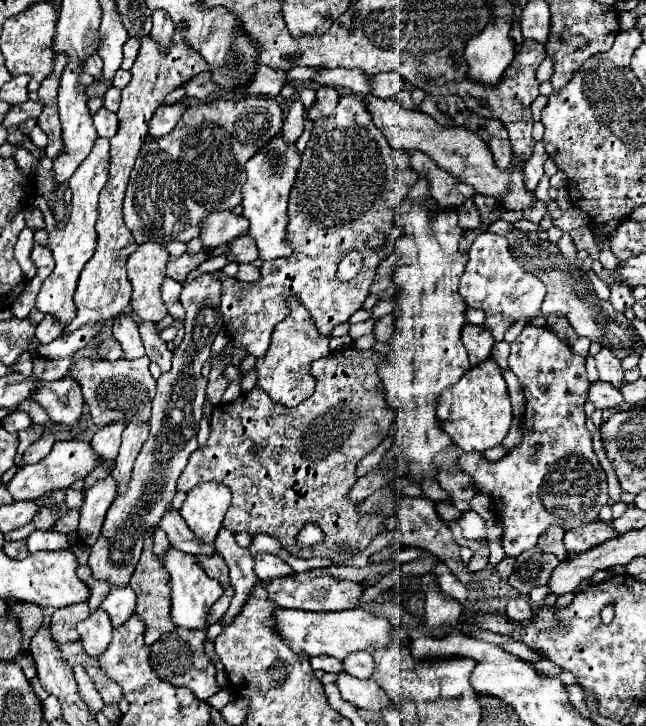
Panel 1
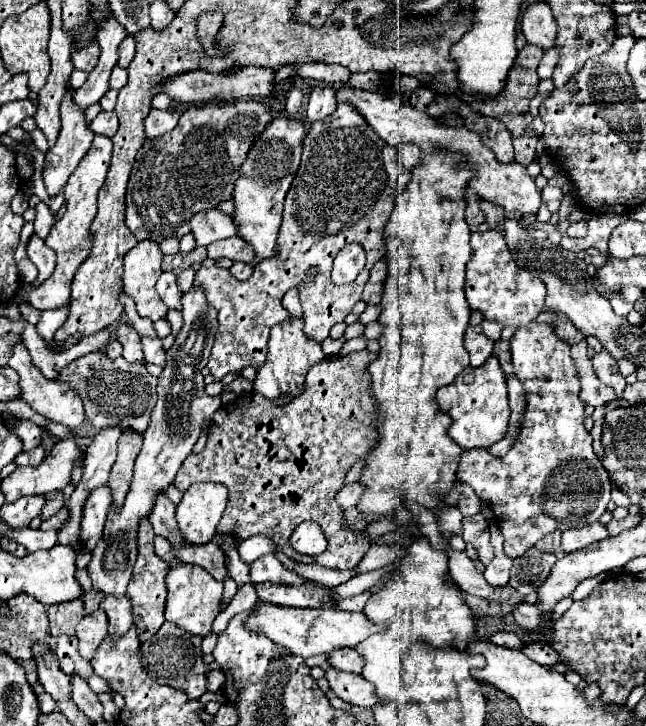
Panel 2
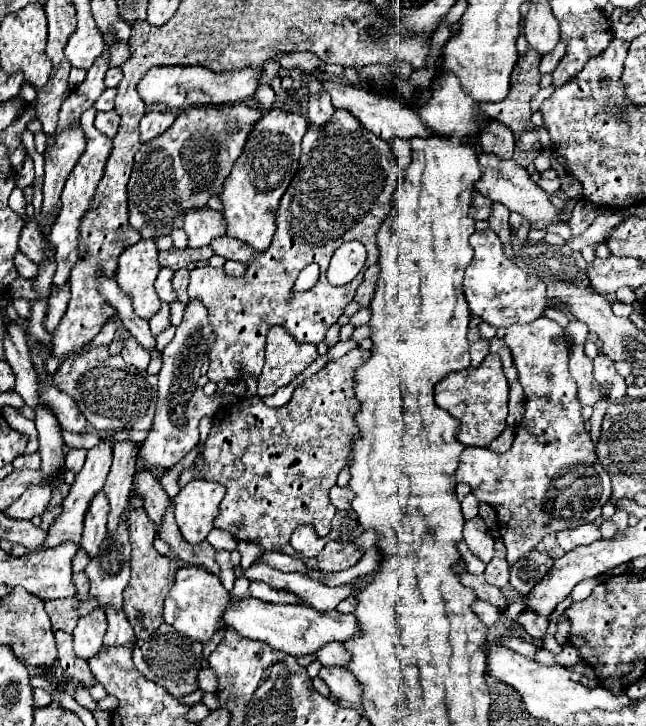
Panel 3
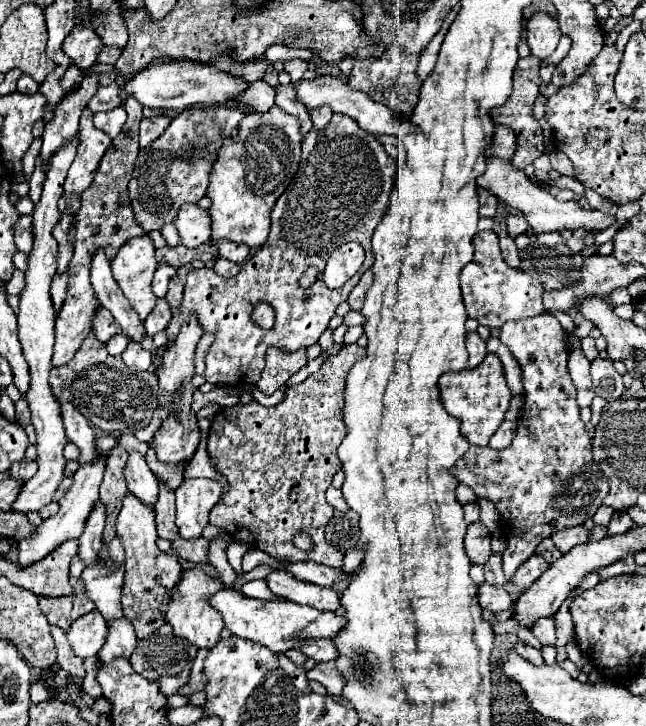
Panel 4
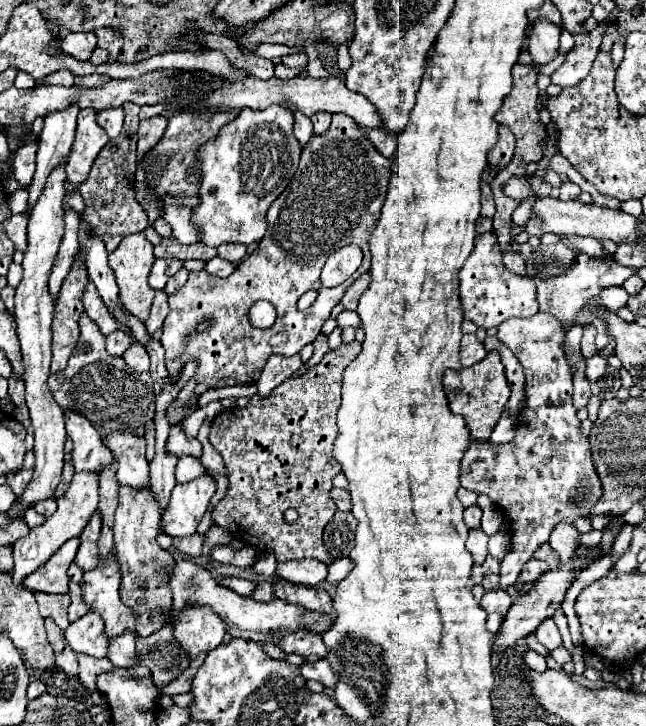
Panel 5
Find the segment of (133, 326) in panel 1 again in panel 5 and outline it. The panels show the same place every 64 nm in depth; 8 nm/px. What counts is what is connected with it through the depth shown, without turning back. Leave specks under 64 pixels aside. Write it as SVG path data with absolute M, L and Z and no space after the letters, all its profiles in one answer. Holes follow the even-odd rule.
M136 342L130 350L124 352L124 360L136 372L148 372L148 368L150 368L150 356L140 342Z

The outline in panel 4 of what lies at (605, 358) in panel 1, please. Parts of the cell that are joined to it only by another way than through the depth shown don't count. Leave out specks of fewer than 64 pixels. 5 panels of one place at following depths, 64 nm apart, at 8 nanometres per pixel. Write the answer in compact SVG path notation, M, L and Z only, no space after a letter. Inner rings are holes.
M602 358L592 360L590 376L592 376L596 396L606 400L618 400L622 396L624 382L622 382L622 376L614 370L612 360L602 360Z

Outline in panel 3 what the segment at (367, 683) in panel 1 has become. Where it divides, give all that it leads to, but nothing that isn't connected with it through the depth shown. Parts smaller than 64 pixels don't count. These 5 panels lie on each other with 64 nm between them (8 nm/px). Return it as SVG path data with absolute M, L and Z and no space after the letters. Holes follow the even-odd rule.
M322 666L318 678L322 678L328 688L330 688L330 696L336 700L344 700L344 702L354 702L358 704L360 700L360 682L346 672L344 668L332 668L332 666Z

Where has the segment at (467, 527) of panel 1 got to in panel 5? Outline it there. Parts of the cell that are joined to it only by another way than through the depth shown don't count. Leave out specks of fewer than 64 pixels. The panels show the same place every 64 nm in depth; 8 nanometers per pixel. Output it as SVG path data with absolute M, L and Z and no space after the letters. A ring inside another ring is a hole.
M480 528L470 530L468 540L466 540L466 548L474 558L474 564L482 564L488 556L488 536Z

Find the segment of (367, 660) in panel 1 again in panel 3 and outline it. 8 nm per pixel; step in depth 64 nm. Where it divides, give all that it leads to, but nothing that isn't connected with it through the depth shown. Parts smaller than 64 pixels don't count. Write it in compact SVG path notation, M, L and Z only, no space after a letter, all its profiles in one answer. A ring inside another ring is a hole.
M340 642L326 644L324 648L320 648L320 652L314 652L314 656L322 666L346 666L350 660L348 652L342 648Z

